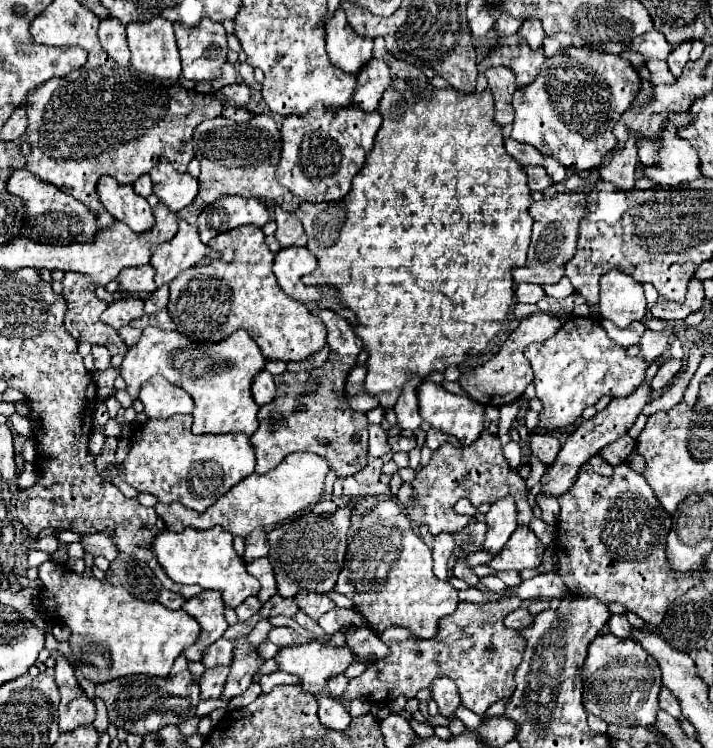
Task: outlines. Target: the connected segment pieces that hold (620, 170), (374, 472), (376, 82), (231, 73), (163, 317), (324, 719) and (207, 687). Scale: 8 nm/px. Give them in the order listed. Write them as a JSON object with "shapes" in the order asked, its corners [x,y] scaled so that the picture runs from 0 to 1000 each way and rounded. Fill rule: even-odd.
{"shapes":[[[[882,180],[877,199],[843,221],[840,226],[843,239],[860,245],[871,255],[885,255],[891,250],[893,218],[896,218],[896,210],[893,210],[893,197],[891,197],[891,183]]],[[[518,614],[518,619],[512,622],[512,627],[506,627],[498,635],[498,640],[504,646],[529,646],[532,638],[534,638],[534,624],[537,624],[534,614]]],[[[520,79],[501,103],[501,119],[495,127],[495,138],[504,140],[504,146],[509,148],[526,148],[534,135],[537,122],[543,122],[546,116],[548,116],[546,90],[540,87],[540,82]]],[[[316,84],[316,87],[313,87],[313,100],[310,100],[310,106],[299,108],[299,119],[307,119],[307,116],[313,116],[313,114],[327,114],[330,108],[332,108],[332,92],[330,92],[330,87]]],[[[226,416],[226,418],[217,418],[217,421],[201,421],[201,424],[189,426],[189,429],[184,429],[184,437],[192,437],[192,440],[223,437],[223,440],[243,443],[245,440],[245,432],[240,429],[240,424],[237,424],[234,416]]],[[[450,932],[447,934],[447,964],[467,977],[484,977],[489,975],[492,959],[484,948],[484,943],[467,932]]],[[[321,889],[316,892],[299,892],[299,894],[290,894],[288,902],[282,905],[282,934],[302,934],[310,929],[313,924],[313,916],[316,916],[316,908],[321,902]]]]}

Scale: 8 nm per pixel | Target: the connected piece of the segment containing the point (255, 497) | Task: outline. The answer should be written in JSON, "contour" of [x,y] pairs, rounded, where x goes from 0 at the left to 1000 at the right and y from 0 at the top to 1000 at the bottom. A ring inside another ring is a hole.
{"contour":[[[408,606],[374,635],[355,632],[338,646],[332,646],[318,662],[313,662],[302,675],[296,675],[282,689],[271,686],[268,680],[259,680],[254,672],[240,672],[240,675],[220,672],[217,683],[240,710],[254,710],[262,702],[273,707],[296,707],[299,702],[310,702],[321,713],[346,718],[360,705],[380,707],[391,697],[408,693],[419,683],[447,672],[447,667],[453,664],[459,630],[461,630],[461,616],[456,616],[456,611],[445,606]]]}

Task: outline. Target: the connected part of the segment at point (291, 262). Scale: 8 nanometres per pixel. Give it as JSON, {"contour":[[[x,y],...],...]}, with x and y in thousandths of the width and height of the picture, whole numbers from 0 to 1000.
{"contour":[[[397,330],[386,341],[383,365],[388,370],[388,378],[405,397],[417,402],[442,402],[445,408],[467,413],[470,418],[484,424],[489,432],[495,432],[495,421],[489,416],[475,413],[475,408],[467,408],[464,400],[453,402],[442,384],[431,384],[422,378],[422,370],[442,362],[442,357],[445,357],[445,346],[433,338],[431,330]]]}

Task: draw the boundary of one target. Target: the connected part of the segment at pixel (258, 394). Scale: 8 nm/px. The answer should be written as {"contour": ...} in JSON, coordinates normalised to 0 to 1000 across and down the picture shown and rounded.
{"contour":[[[366,496],[360,499],[360,504],[355,507],[352,515],[352,525],[360,541],[372,541],[386,531],[386,512],[383,512],[383,501],[377,496]]]}

